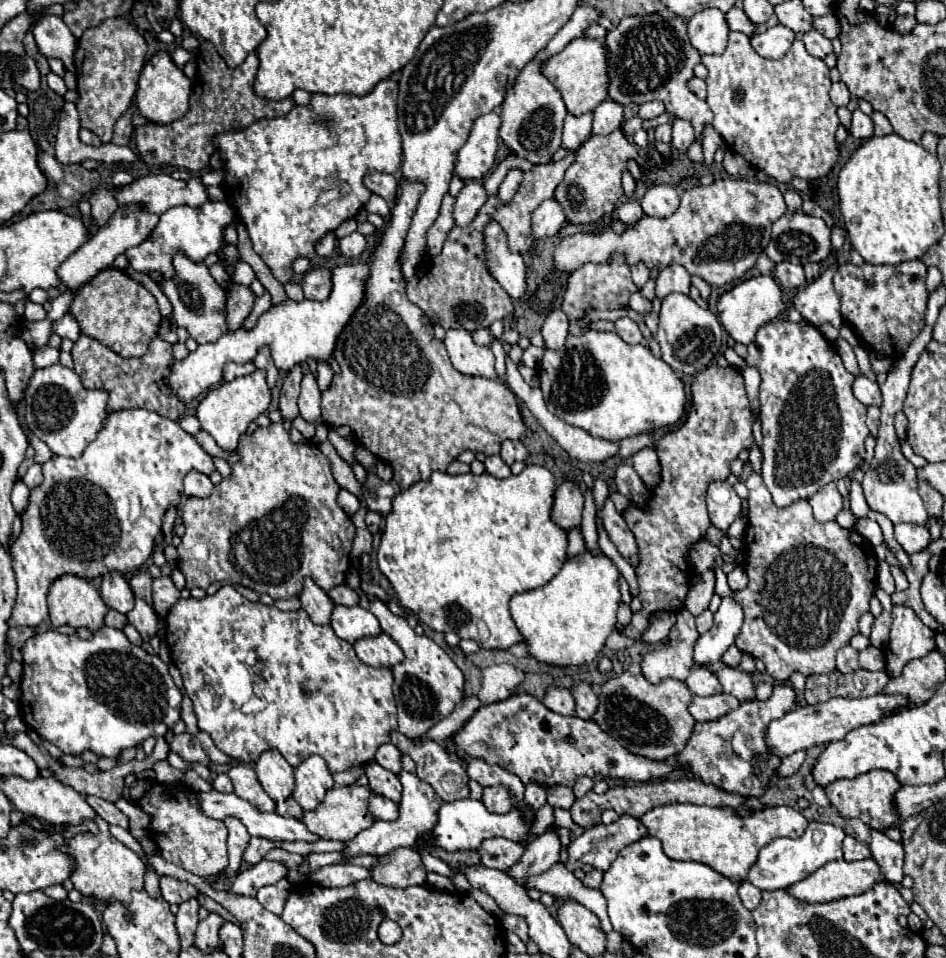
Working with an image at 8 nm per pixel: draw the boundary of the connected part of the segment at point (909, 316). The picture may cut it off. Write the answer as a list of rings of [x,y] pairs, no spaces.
[[[909,260],[903,264],[883,264],[883,266],[855,266],[851,262],[843,264],[835,272],[835,290],[841,298],[841,314],[849,322],[865,346],[889,360],[899,360],[911,340],[921,332],[927,308],[927,288],[925,288],[927,266],[921,260]]]

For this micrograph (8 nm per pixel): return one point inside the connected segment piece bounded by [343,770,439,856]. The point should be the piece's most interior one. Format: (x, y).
(418, 804)

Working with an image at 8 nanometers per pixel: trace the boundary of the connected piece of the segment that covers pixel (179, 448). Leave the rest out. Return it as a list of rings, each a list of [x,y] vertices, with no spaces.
[[[143,408],[113,412],[97,440],[87,446],[83,456],[53,456],[47,460],[43,464],[45,480],[31,490],[29,506],[21,514],[23,530],[17,542],[9,548],[17,578],[17,598],[7,624],[37,628],[47,618],[49,584],[59,576],[73,574],[91,580],[107,572],[127,574],[139,570],[155,548],[155,538],[161,534],[161,520],[165,512],[179,506],[183,478],[191,470],[209,476],[215,470],[213,456],[209,456],[177,422]]]

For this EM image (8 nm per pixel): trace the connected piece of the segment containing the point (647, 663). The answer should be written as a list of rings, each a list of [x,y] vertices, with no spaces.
[[[681,610],[681,636],[673,642],[665,642],[661,648],[647,652],[641,660],[641,674],[651,682],[657,684],[663,678],[677,678],[685,680],[691,666],[691,642],[699,638],[695,630],[695,618],[691,612]]]

